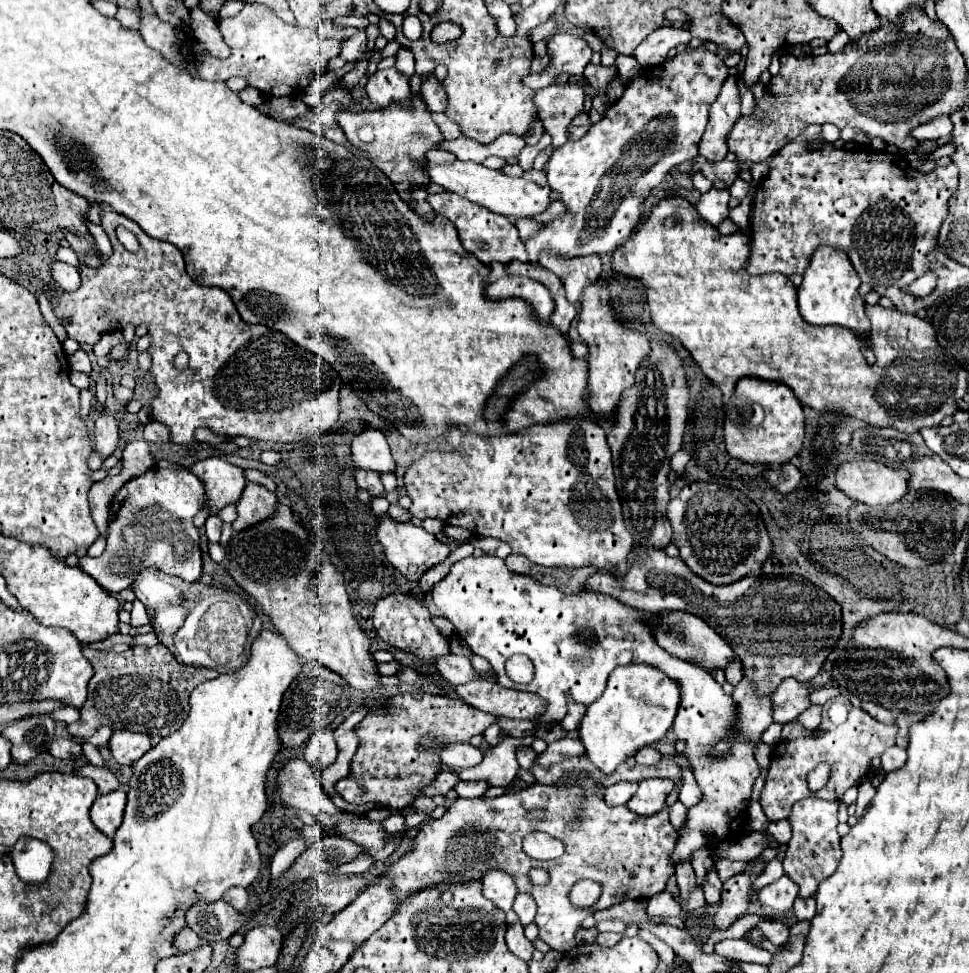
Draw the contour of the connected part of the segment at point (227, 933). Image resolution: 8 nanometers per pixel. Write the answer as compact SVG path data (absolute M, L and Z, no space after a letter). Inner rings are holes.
M224 900L196 902L186 912L188 928L192 928L202 940L216 942L230 938L240 926L246 924L246 914L236 914Z

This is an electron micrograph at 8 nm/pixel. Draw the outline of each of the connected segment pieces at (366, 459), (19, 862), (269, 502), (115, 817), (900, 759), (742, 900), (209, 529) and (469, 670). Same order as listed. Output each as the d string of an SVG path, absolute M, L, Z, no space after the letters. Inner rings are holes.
M366 428L352 440L352 460L356 468L388 472L394 470L386 436L378 428Z
M20 838L12 846L12 862L16 872L24 872L24 882L30 886L42 884L52 872L54 850L36 838Z
M248 482L240 500L236 502L238 518L232 522L232 528L244 530L268 518L268 514L272 514L274 508L276 508L276 496L270 490L266 490L262 484Z
M122 788L98 796L94 808L90 808L94 826L98 826L108 838L112 838L122 824L124 808L126 808L126 792Z
M890 746L884 754L882 754L882 768L886 772L890 770L898 770L900 766L904 766L906 762L906 750L898 748L898 746Z
M754 862L750 870L746 872L752 872L752 876L748 874L738 874L738 876L732 876L724 882L722 886L722 898L720 898L720 904L718 904L718 910L716 914L712 916L712 926L714 930L726 930L732 926L732 922L738 920L740 914L746 912L748 904L750 904L750 896L752 896L752 884L754 880L760 876L764 864L762 862Z
M210 516L204 524L206 528L206 536L212 544L218 544L220 542L220 530L222 530L222 520L218 516Z
M448 654L448 656L442 656L442 658L436 658L434 662L434 668L438 670L438 674L448 680L452 686L458 686L458 684L464 684L464 682L470 682L472 678L488 678L488 680L496 680L494 674L478 674L470 660L466 656L456 656L456 654Z

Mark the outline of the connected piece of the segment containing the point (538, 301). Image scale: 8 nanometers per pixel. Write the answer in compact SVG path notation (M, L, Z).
M506 274L488 286L488 296L490 298L510 298L510 296L524 298L534 306L536 316L544 322L554 312L554 300L550 296L550 290L546 290L544 284L540 284L528 276Z

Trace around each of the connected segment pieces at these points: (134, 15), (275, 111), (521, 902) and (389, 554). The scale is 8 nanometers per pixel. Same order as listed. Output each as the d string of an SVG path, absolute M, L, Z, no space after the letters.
M118 8L116 18L122 22L122 26L136 30L138 28L138 12L136 10L128 10L128 8Z
M270 98L270 116L276 120L292 120L306 110L308 106L300 98Z
M518 892L512 910L518 914L520 922L526 926L526 924L530 924L530 922L534 920L534 914L536 914L536 902L534 902L534 898L530 898L530 894Z
M388 512L380 514L376 524L376 538L384 550L386 560L398 570L402 572L408 580L420 580L420 576L432 568L434 564L440 564L446 560L446 556L450 554L450 546L440 542L434 534L426 532L422 526L416 526L412 522L398 522L394 520Z

